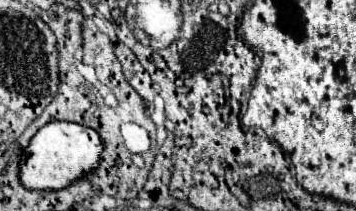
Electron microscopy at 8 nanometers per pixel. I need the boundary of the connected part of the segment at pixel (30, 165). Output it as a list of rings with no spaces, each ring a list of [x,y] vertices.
[[[49,122],[25,148],[25,156],[21,160],[21,184],[27,190],[63,190],[89,172],[95,172],[101,152],[103,142],[93,128],[75,122]]]

